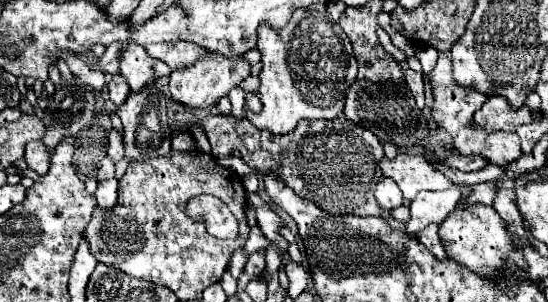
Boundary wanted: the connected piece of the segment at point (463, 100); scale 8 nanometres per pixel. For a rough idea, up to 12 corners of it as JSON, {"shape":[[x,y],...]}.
{"shape":[[452,54],[428,74],[436,126],[458,154],[506,166],[520,158],[516,132],[484,132],[472,118],[488,96],[452,78]]}

